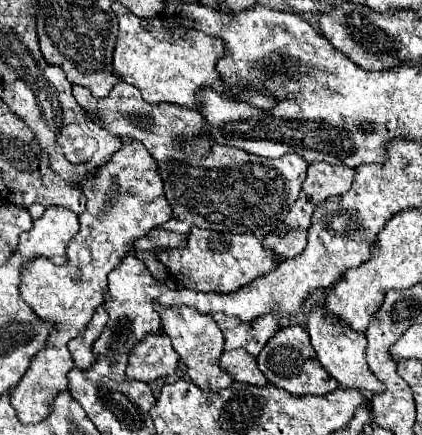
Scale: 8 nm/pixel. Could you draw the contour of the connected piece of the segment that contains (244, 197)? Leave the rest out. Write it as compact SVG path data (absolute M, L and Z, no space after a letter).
M123 81L111 89L107 99L99 101L99 111L101 113L89 115L99 119L99 123L113 135L127 135L141 141L157 159L165 195L173 209L171 219L159 229L187 235L191 225L197 225L211 231L267 235L283 223L291 205L299 197L301 183L307 175L307 163L295 153L287 153L279 159L265 159L215 143L207 157L199 157L175 147L177 137L199 135L203 127L207 127L199 111L175 103L159 103L159 107L151 107L151 103L141 99L137 87Z

